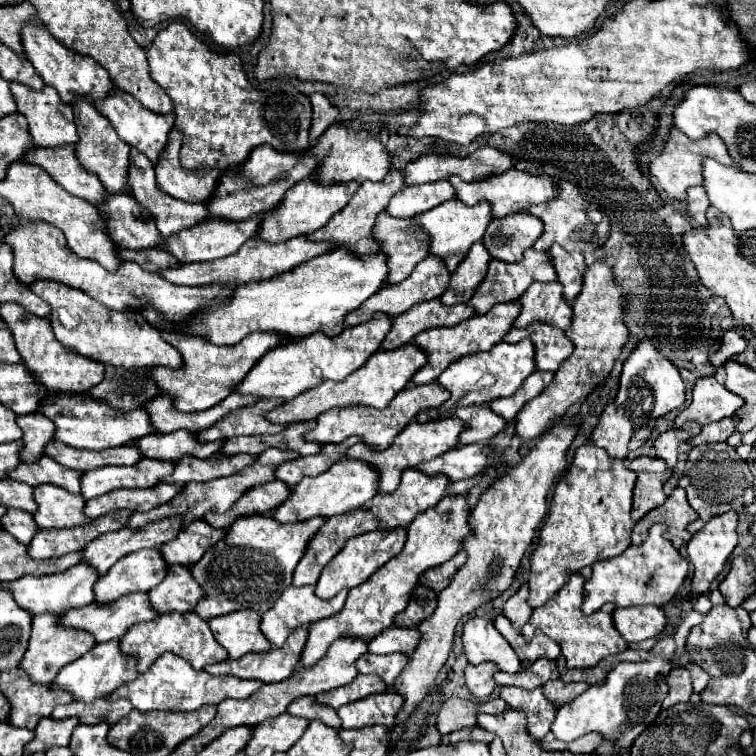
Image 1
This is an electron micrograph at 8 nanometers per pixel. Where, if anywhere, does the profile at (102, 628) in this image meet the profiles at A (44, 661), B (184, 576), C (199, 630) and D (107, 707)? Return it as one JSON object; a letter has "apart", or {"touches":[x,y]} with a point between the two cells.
{"A":{"touches":[76,629]},"B":{"touches":[151,605]},"C":{"touches":[138,623]},"D":"apart"}

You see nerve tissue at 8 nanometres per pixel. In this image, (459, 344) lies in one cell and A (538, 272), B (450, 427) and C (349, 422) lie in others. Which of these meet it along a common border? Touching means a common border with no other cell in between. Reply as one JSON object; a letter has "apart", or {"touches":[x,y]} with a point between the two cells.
{"A":{"touches":[494,306]},"B":"apart","C":{"touches":[423,384]}}

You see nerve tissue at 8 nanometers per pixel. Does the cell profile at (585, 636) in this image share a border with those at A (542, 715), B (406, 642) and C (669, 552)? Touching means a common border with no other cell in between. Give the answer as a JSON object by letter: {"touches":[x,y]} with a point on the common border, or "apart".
{"A":"apart","B":"apart","C":{"touches":[597,609]}}

